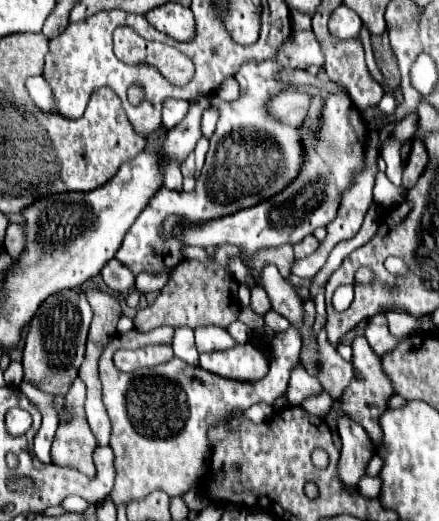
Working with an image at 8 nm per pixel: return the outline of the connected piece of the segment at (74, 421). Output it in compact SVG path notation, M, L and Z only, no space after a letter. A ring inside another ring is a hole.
M76 378L70 392L64 396L64 414L70 422L58 426L52 442L52 462L58 466L76 466L82 472L96 472L92 462L92 450L96 438L90 432L84 414L84 384Z

